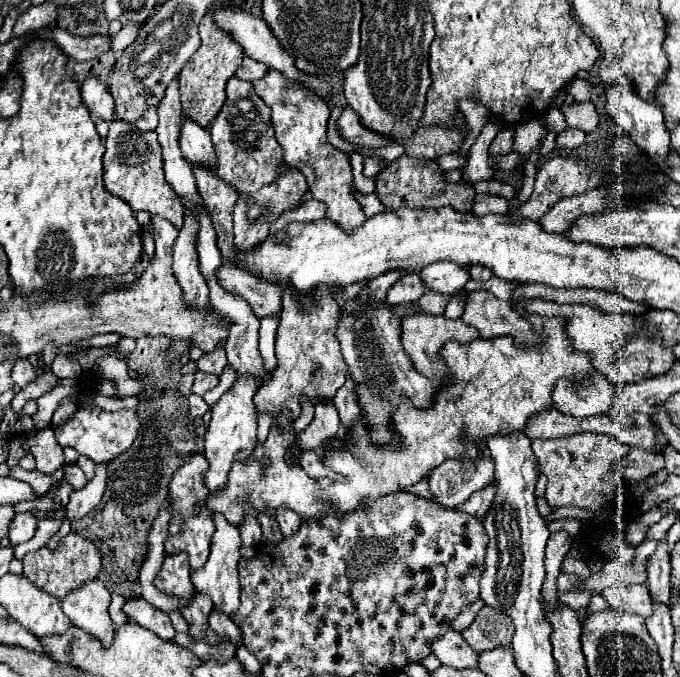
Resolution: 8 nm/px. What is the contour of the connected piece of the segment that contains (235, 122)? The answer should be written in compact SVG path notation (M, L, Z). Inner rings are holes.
M228 79L226 103L210 123L212 143L218 157L218 175L226 183L234 185L238 193L254 193L262 185L276 177L276 167L282 161L282 147L274 139L274 127L270 123L270 107L256 95L254 85L242 79Z

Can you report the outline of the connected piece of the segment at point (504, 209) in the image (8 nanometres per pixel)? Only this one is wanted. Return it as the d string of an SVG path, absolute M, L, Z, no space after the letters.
M478 193L474 199L474 209L476 215L486 215L486 213L508 213L508 199L500 195L488 195L488 193Z

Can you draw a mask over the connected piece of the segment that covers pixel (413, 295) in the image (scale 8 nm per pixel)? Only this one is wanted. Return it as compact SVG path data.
M406 273L404 277L400 277L386 295L386 303L404 303L404 301L416 301L424 295L424 285L418 273Z

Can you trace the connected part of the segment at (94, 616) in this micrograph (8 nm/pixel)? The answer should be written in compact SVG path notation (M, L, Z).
M98 579L74 589L60 603L66 617L94 639L102 643L102 647L110 647L114 639L114 623L108 615L110 593L106 585Z

